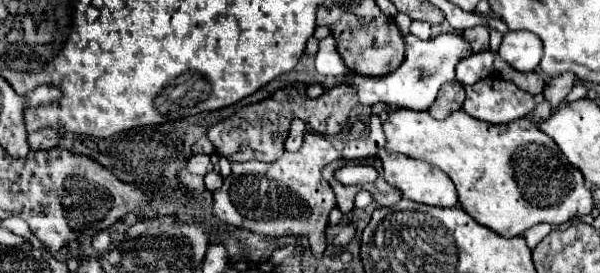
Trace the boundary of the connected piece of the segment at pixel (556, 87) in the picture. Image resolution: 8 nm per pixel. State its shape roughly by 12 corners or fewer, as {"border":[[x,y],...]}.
{"border":[[572,73],[546,81],[542,95],[556,109],[570,93]]}

